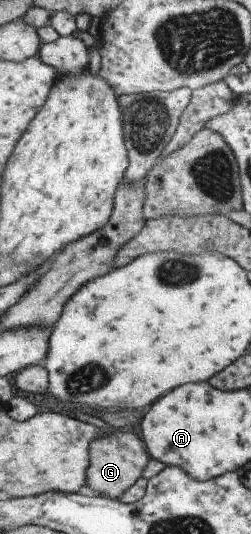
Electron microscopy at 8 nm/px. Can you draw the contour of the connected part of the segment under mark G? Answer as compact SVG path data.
M116 428L116 430L110 435L103 434L89 444L89 461L84 473L83 490L98 497L108 497L118 501L122 493L141 476L150 456L145 451L142 440L138 440L131 428Z

